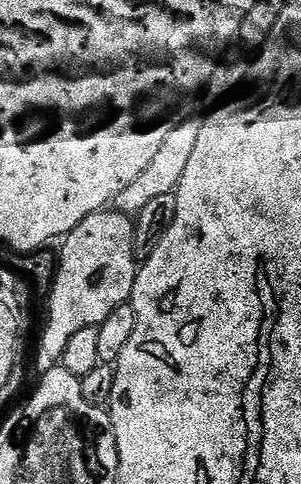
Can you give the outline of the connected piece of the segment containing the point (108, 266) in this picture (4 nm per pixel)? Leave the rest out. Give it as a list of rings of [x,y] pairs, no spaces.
[[[117,209],[84,217],[84,221],[61,240],[60,246],[58,275],[48,296],[50,312],[38,343],[38,355],[46,365],[61,360],[68,340],[80,333],[80,329],[98,328],[117,307],[129,304],[140,266],[134,248],[134,219]]]

